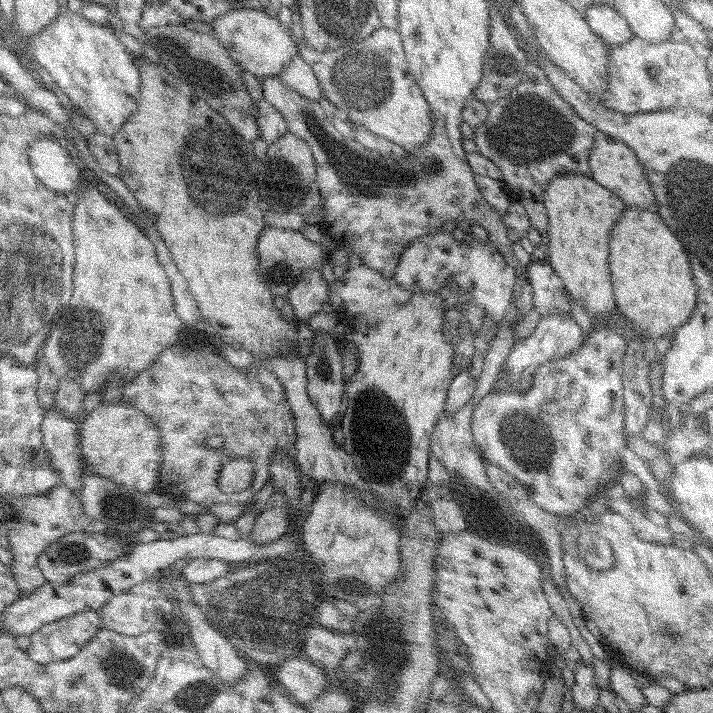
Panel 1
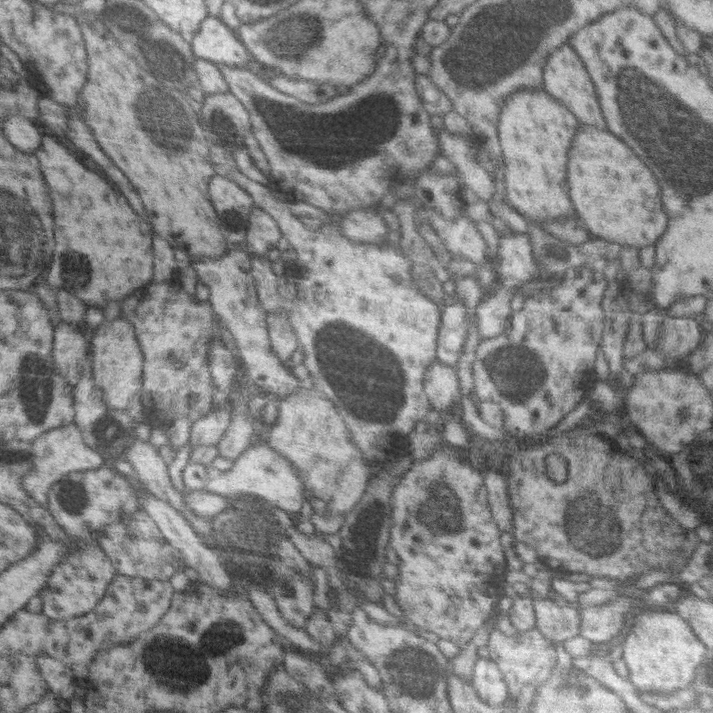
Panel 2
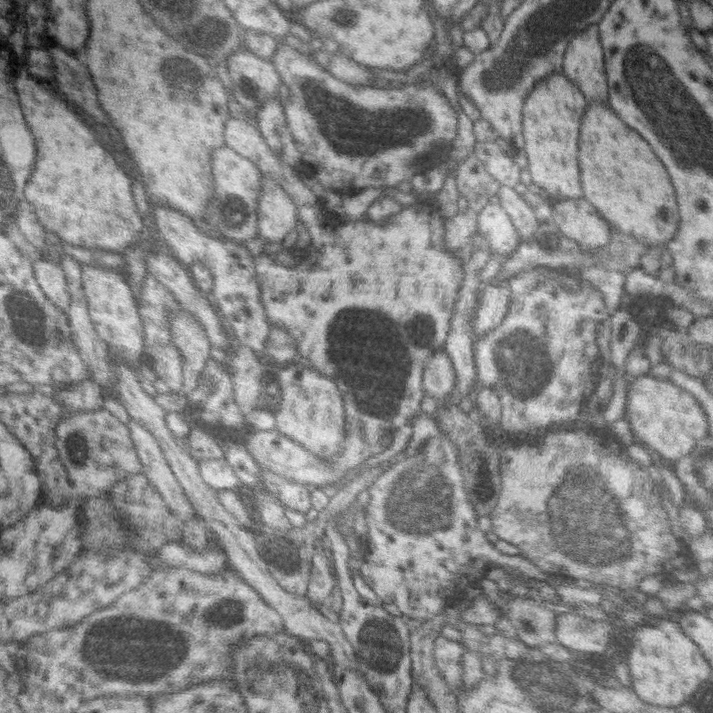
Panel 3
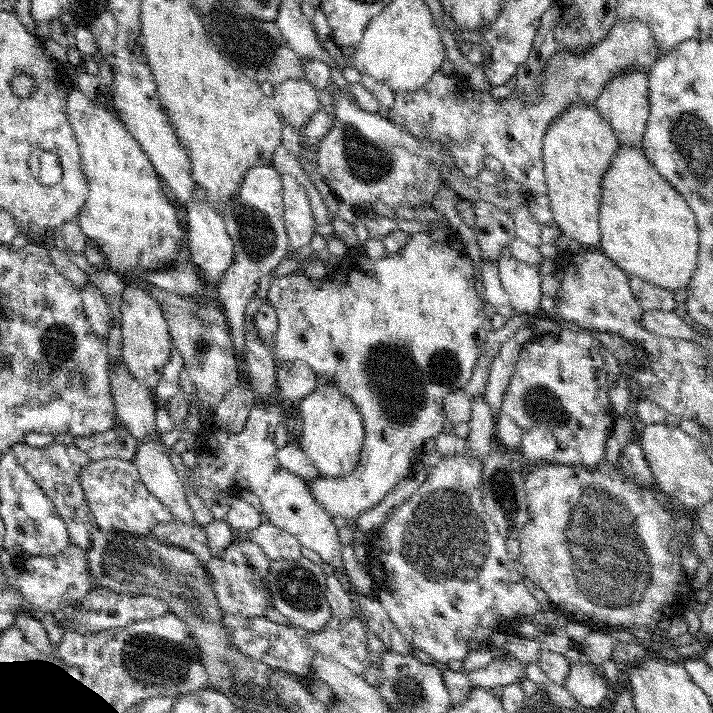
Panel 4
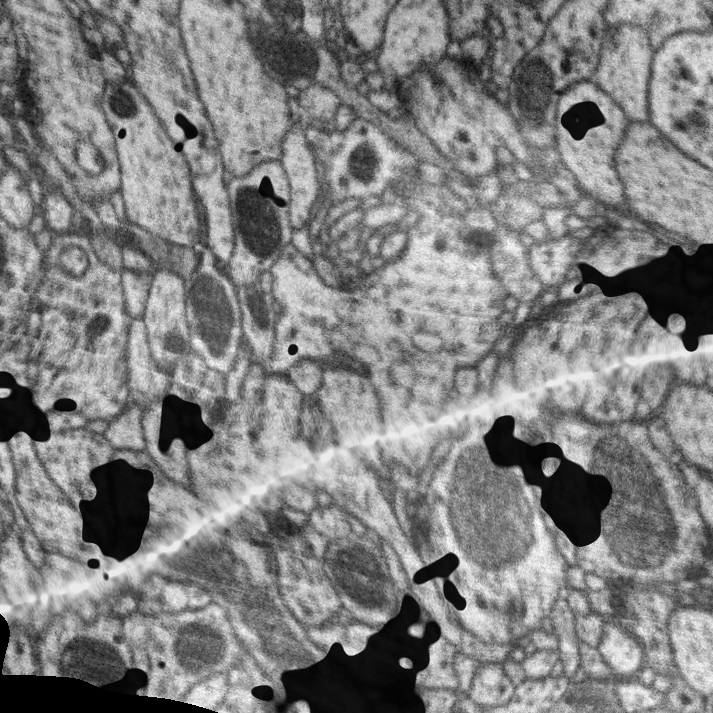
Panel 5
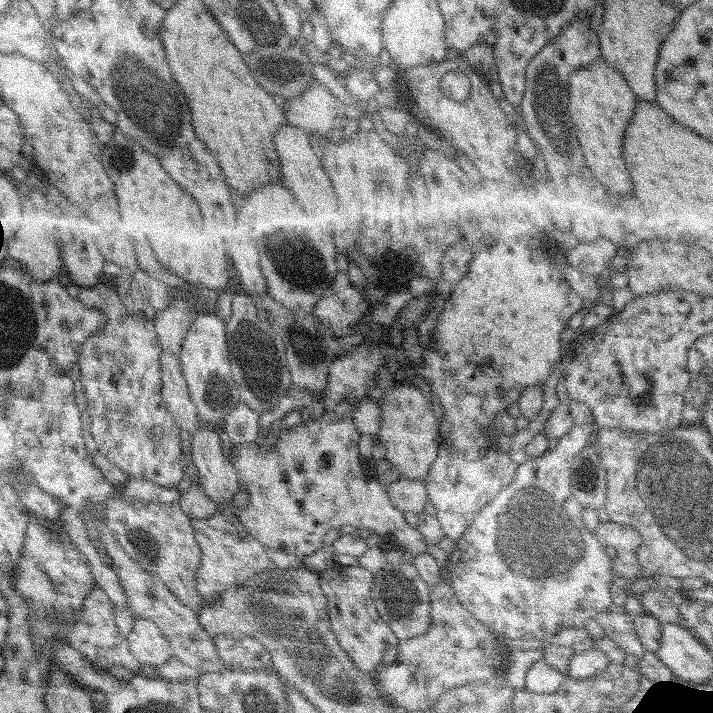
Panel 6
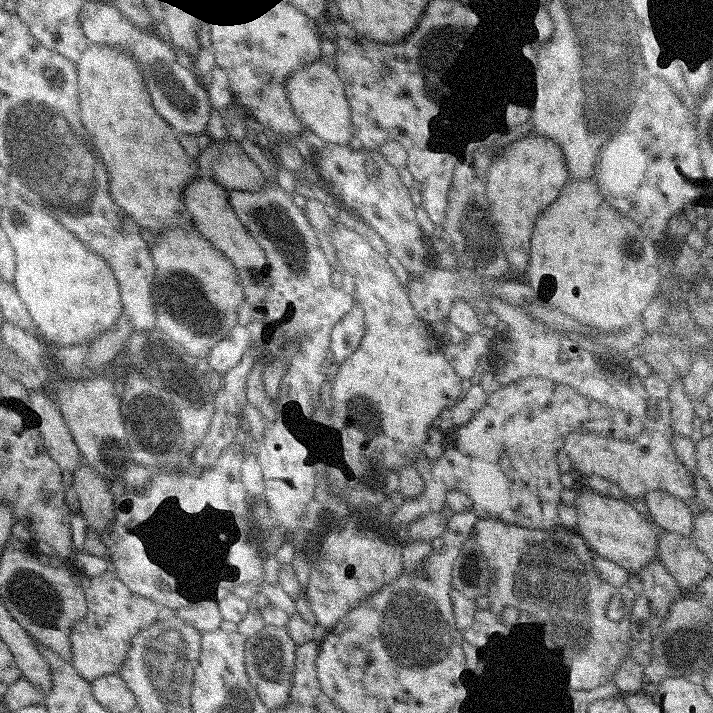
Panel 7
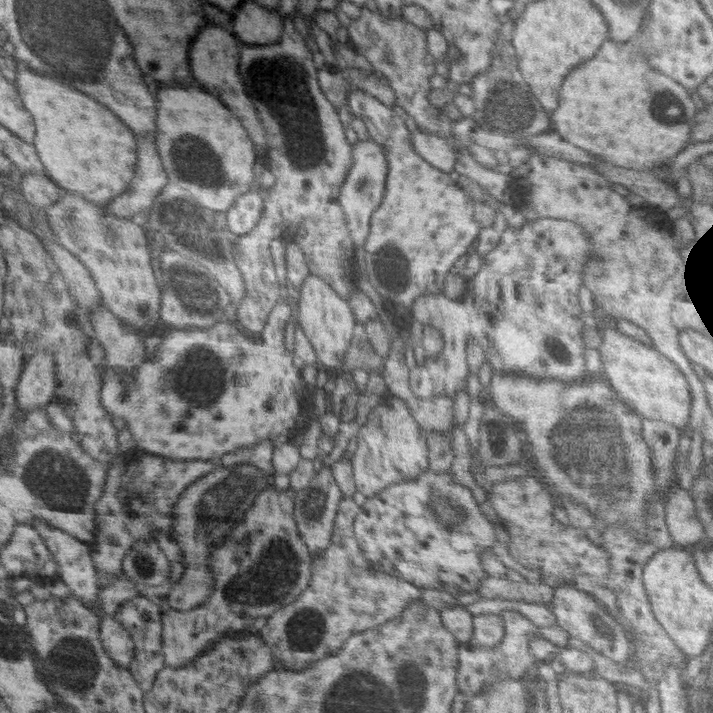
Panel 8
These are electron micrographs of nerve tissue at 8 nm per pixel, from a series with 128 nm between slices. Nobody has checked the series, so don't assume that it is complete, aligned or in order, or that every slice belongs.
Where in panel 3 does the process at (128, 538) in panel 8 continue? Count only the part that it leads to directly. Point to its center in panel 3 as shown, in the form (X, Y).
(96, 449)

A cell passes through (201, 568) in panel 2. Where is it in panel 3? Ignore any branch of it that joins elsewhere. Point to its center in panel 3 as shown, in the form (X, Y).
(153, 464)

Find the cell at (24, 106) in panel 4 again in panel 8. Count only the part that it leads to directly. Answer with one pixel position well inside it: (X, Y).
(1, 100)

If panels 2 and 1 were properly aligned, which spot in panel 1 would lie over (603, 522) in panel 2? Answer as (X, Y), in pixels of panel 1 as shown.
(665, 613)

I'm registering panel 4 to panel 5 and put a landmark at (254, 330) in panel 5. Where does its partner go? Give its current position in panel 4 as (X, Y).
(245, 339)

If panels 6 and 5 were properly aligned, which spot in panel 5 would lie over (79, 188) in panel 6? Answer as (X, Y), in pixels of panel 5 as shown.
(76, 124)

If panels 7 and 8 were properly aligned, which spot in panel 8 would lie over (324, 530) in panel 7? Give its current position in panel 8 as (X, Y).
(363, 398)

